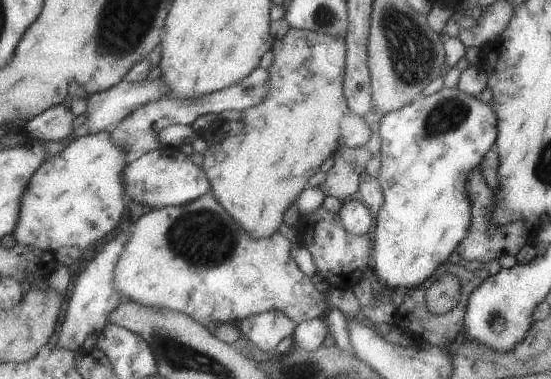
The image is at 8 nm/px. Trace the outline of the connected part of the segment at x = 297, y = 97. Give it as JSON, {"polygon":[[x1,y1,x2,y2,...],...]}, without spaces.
{"polygon":[[290,28,283,36,281,41,277,41,272,47,274,53,274,62,267,69,270,75,270,90,268,98,262,104,247,108,242,111,242,119,239,121,244,125,244,128,236,136,227,134,224,140,211,146,204,153,204,162,202,168,206,171,208,180,213,189,215,199,219,201,221,207,241,226,253,239,261,239,271,237,274,233,280,231,284,224,283,217,285,211,293,204,301,192,309,187,309,180,319,171,321,164,329,157,333,157,334,153,341,146,349,146,357,148,360,145,366,144,366,141,371,137,372,131,367,125,367,122,360,115,354,114,348,106,343,84,344,84,344,69,346,66,346,40,343,38,334,38,309,30]]}

